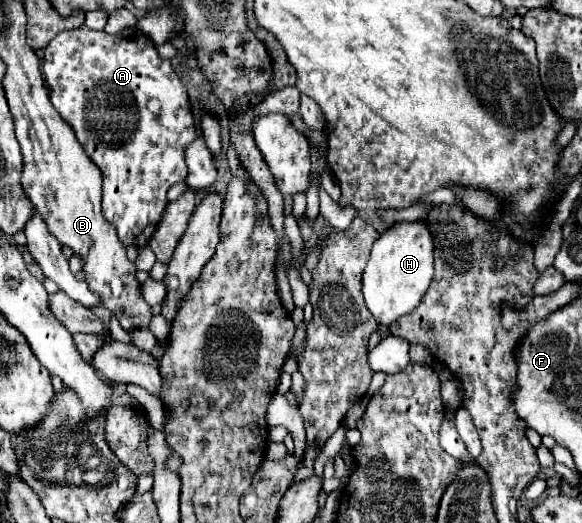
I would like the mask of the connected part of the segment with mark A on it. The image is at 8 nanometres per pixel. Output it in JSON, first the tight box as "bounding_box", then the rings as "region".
{"bounding_box":[43,26,197,246],"region":[[[83,26],[59,32],[47,44],[43,74],[49,86],[51,104],[75,130],[79,144],[103,172],[105,220],[115,226],[123,246],[147,246],[167,206],[167,190],[187,178],[185,148],[197,138],[187,90],[171,62],[159,58],[155,44],[139,28],[125,28],[125,32],[113,36]]]}

